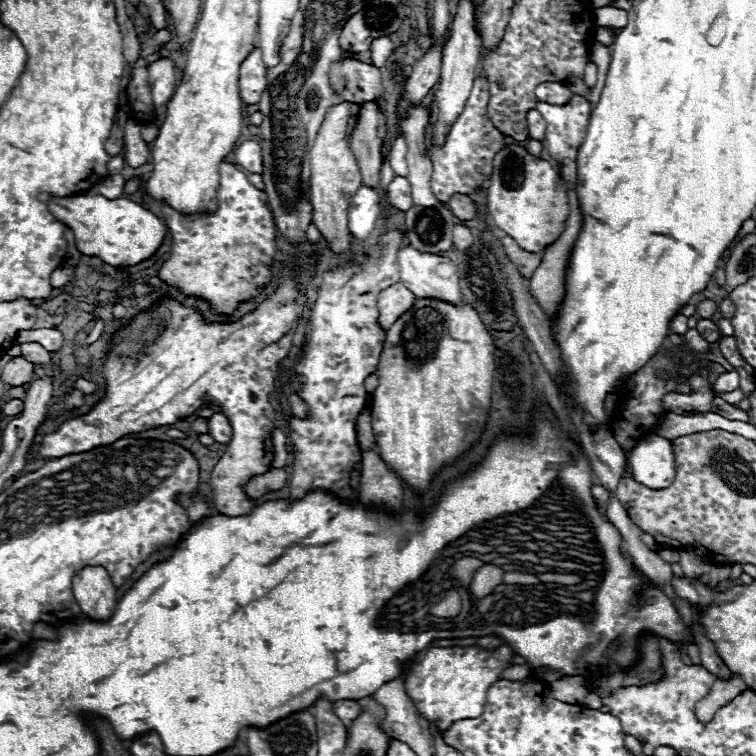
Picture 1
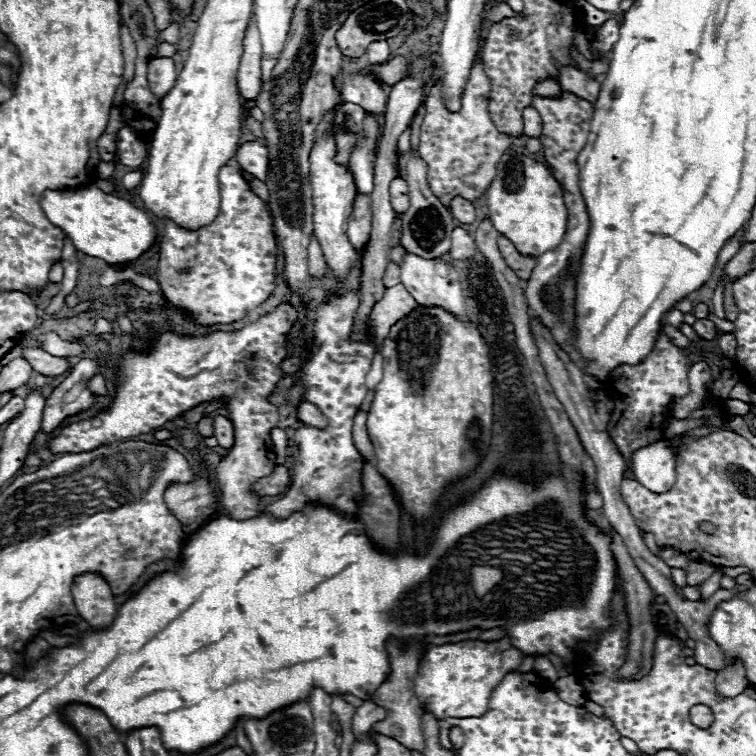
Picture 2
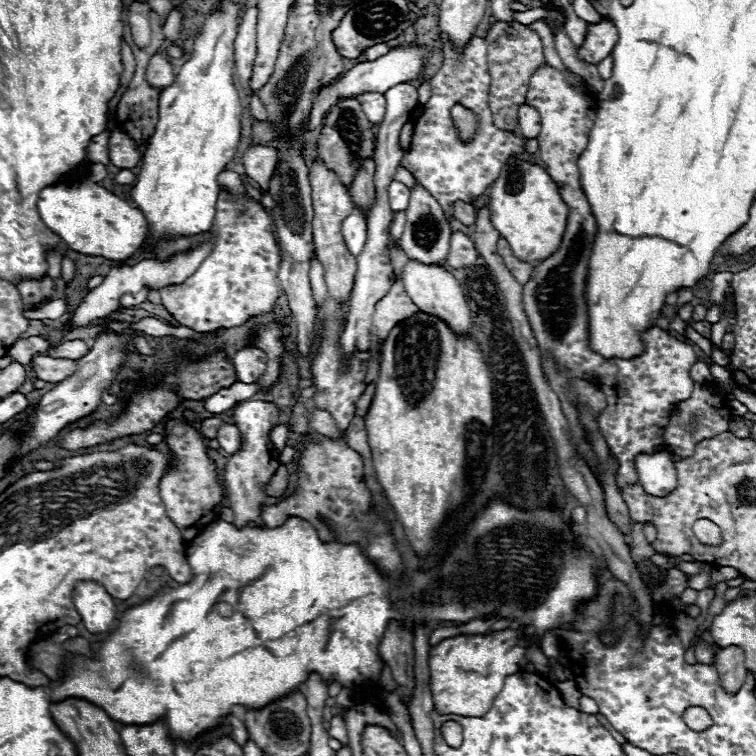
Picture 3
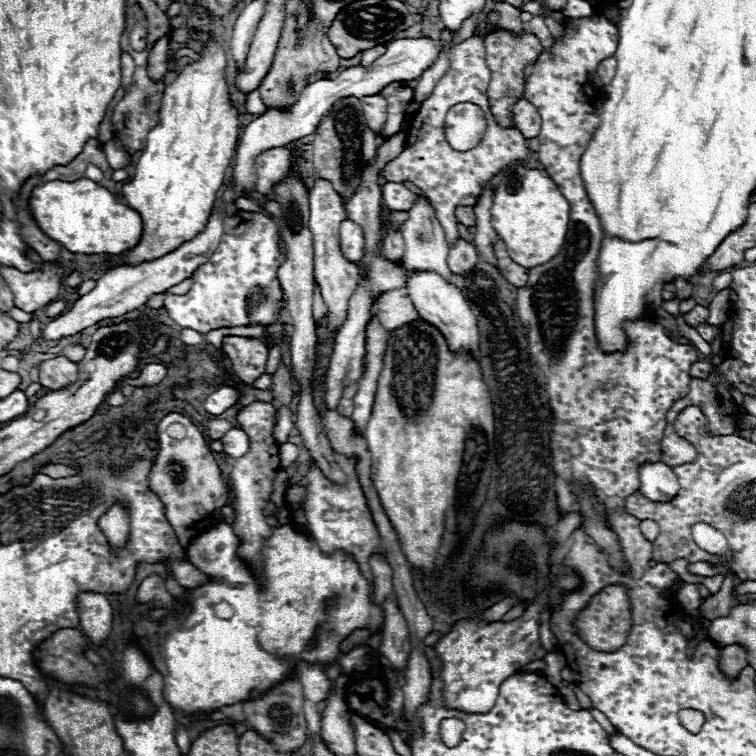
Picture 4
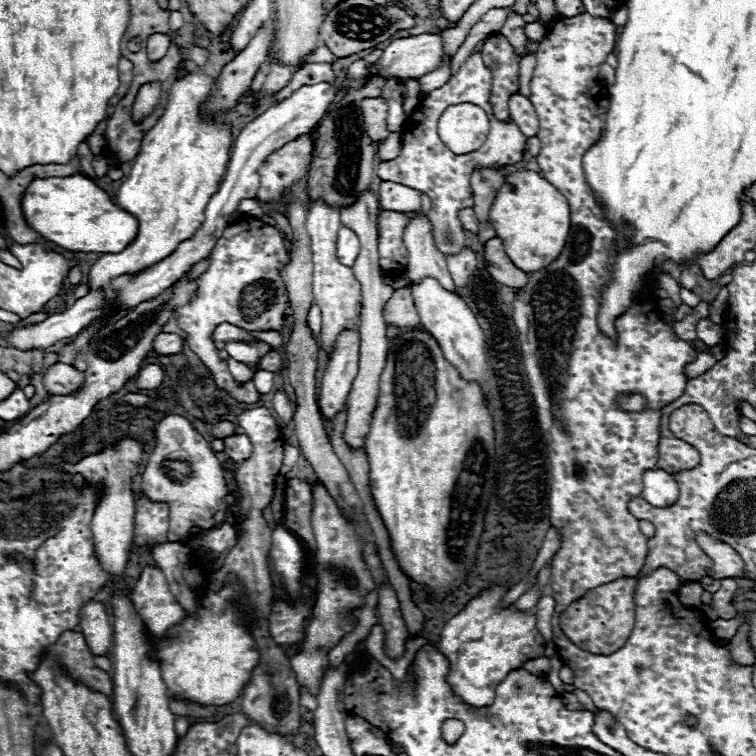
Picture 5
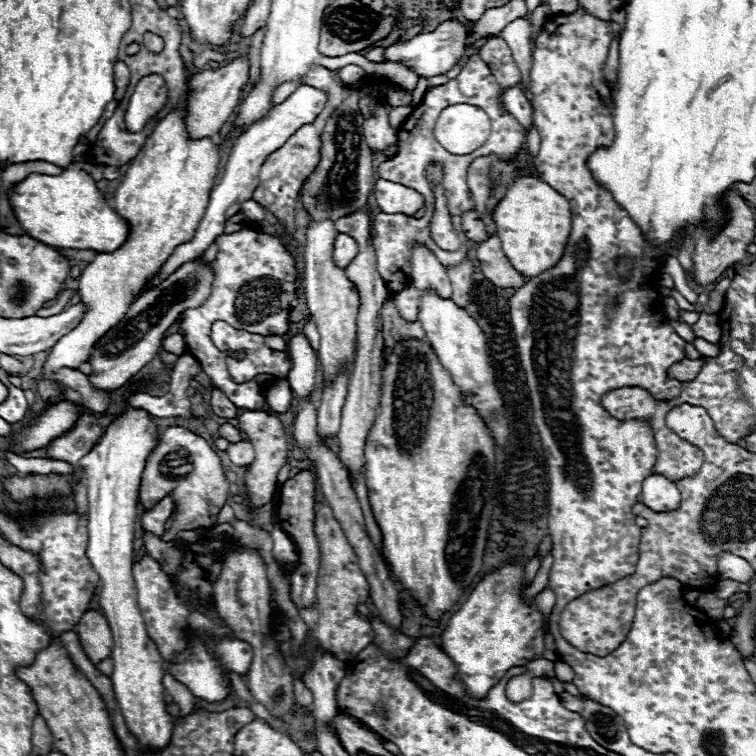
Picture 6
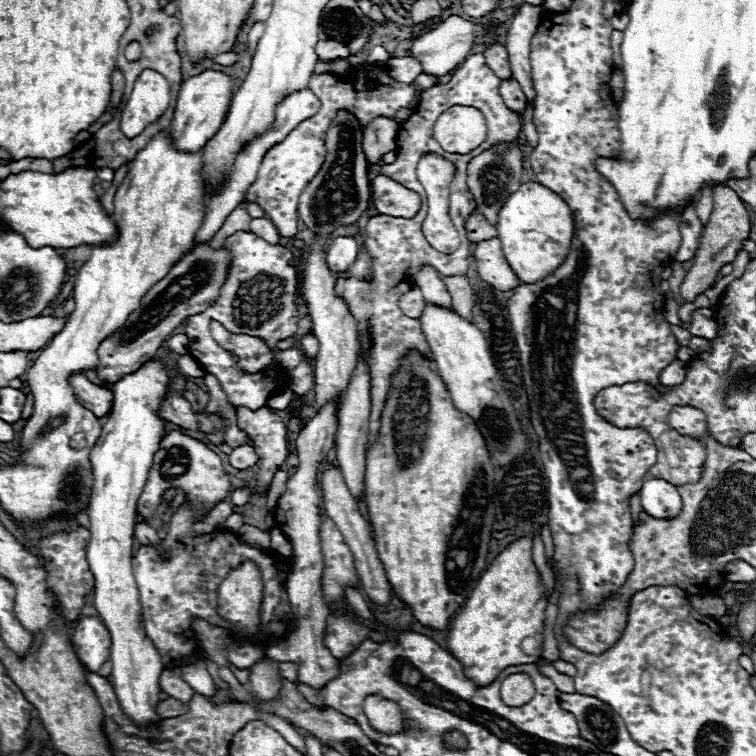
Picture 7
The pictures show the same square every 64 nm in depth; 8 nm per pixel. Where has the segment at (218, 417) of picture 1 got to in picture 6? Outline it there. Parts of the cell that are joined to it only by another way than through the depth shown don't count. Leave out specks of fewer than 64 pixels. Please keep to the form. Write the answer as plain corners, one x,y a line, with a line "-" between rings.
240,440
240,442
230,442
228,444
228,458
230,462
234,462
236,466
246,466
254,460
254,448
248,440

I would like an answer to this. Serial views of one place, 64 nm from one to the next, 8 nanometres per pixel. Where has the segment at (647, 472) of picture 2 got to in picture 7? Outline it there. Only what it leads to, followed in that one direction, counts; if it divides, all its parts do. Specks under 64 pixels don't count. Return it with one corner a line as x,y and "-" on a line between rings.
648,478
638,492
644,512
654,518
674,518
682,510
682,498
678,488
662,478

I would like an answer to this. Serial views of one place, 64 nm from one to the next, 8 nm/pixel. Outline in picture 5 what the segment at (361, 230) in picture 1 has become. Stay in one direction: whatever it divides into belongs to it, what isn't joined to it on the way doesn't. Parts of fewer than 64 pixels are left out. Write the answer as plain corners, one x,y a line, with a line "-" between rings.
342,226
338,230
338,242
336,242
336,250
338,250
338,258
344,266
352,266
360,254
360,240
354,234
354,230

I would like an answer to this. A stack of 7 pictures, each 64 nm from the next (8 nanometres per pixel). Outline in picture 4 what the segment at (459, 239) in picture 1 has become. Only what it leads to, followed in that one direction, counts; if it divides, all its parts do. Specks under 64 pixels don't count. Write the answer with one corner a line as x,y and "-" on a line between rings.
460,238
460,240
450,248
448,268
450,268
454,274
464,274
464,272
472,270
476,262
478,262
478,252
476,252
474,244
470,244
470,242
466,242
466,240

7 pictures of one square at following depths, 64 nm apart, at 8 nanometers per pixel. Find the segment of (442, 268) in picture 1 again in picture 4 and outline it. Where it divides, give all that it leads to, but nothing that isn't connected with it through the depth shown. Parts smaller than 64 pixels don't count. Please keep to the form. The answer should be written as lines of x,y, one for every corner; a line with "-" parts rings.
408,272
406,288
408,288
408,294
410,294
412,304
416,306
418,314
426,322
434,324
444,334
452,352
458,352
458,350
472,350
474,354
478,352
478,340
480,340
478,324
476,324
476,318
460,288
446,282
436,272

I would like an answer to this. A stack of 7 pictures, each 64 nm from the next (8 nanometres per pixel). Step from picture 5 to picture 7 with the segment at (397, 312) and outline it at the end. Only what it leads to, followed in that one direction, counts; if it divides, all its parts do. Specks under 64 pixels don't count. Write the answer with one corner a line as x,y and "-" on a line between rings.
412,288
408,294
400,298
400,310
410,318
420,318
424,310
424,296
418,288

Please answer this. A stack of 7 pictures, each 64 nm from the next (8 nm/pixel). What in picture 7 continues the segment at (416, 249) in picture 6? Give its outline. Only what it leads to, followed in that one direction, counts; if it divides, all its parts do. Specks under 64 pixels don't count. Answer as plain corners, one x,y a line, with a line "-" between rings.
420,266
414,284
416,284
416,288
420,288
426,302
434,302
434,304
446,306
446,308
452,306
448,288
446,288
444,280
440,278
440,272
434,266

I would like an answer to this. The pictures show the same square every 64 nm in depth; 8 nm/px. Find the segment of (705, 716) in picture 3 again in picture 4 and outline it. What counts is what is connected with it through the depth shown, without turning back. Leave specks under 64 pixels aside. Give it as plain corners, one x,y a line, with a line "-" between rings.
686,708
680,712
680,722
684,724
686,730
692,730
696,734
696,730
702,728
702,724
706,722
706,716
700,712
700,710
692,710
692,708

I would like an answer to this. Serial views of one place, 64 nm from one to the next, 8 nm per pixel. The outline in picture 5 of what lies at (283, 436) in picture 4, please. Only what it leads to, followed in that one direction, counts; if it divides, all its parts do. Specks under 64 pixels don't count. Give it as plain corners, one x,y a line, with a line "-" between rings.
276,392
276,396
272,398
272,408
274,408
274,414
278,416
280,430
286,428
286,424
292,420
292,414
294,414
294,406
292,406
288,394
286,392

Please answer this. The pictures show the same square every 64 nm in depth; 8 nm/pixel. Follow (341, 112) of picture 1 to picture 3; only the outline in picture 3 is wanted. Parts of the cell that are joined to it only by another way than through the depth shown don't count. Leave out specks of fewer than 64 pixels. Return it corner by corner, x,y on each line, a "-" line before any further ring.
318,158
312,162
310,168
310,184
312,184
312,208
314,208
314,220
312,220
312,234
314,234
314,250
318,254
318,260
322,262
326,274
326,286
328,292
344,302
350,296
350,290
354,286
354,276
356,276
356,258
348,252
346,242
342,238
342,222
352,214
352,196
350,188
344,186
336,172
328,170
326,164

